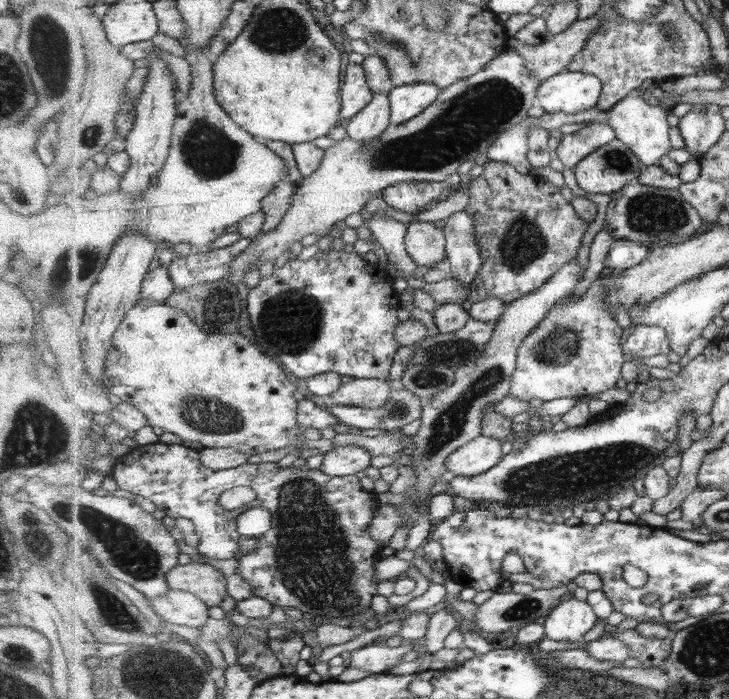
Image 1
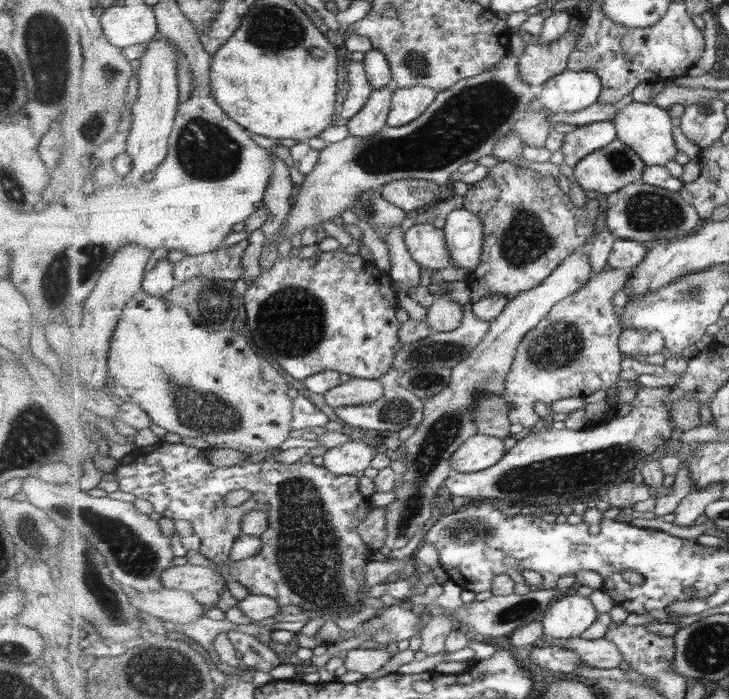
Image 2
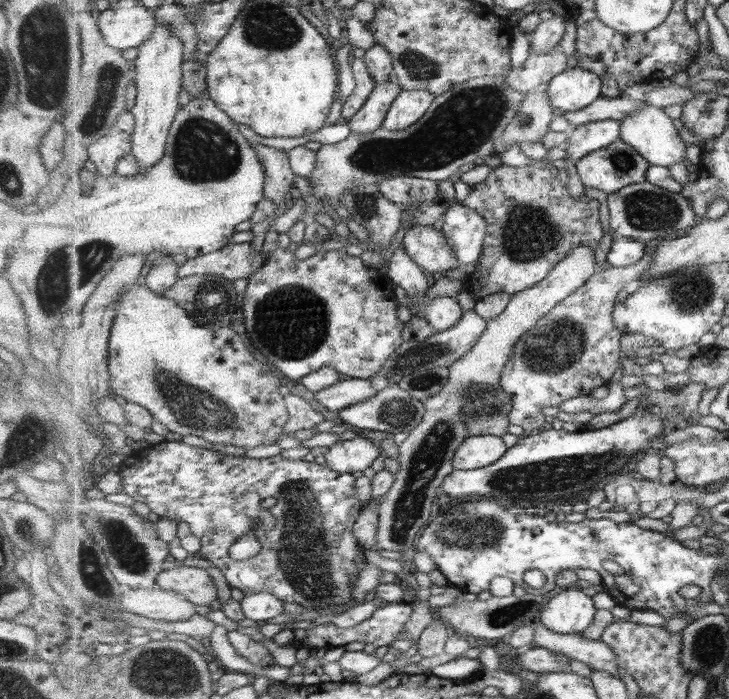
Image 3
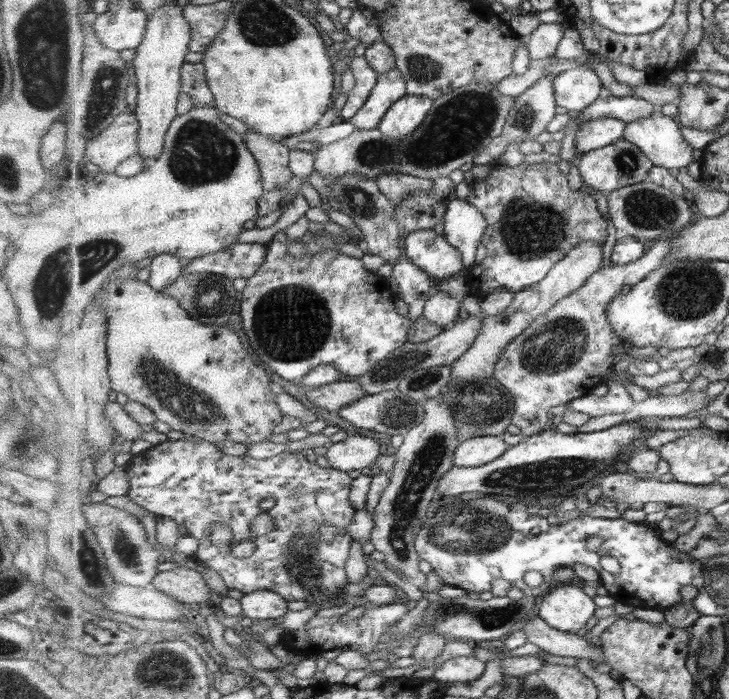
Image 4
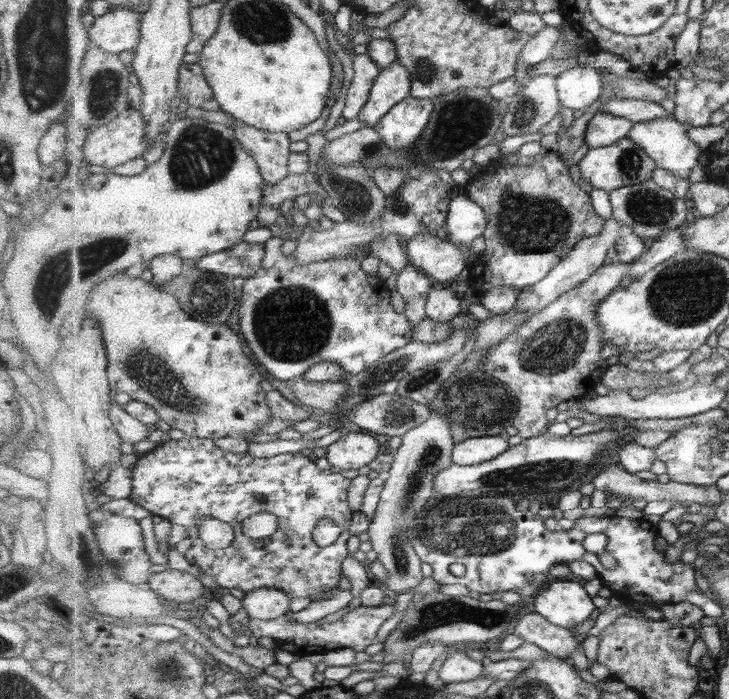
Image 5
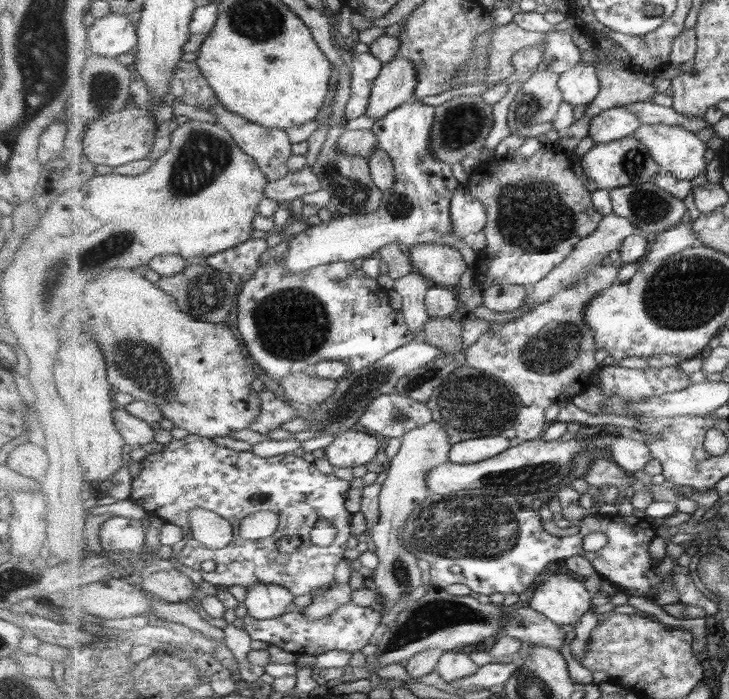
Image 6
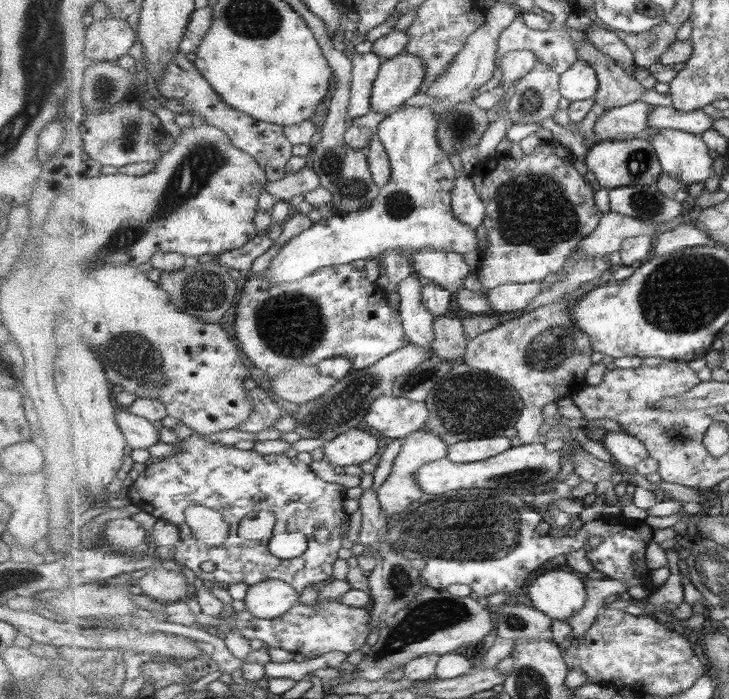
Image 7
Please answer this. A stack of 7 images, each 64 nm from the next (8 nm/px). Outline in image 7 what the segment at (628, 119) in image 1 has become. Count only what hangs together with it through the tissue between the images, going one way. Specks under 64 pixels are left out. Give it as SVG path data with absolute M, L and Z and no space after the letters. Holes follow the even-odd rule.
M653 129L651 144L665 173L685 184L704 183L713 176L713 157L703 135L684 130Z

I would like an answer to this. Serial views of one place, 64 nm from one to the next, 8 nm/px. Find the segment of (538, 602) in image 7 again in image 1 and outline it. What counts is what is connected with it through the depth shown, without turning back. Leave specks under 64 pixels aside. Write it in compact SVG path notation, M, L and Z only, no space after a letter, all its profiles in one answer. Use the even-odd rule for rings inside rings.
M567 596L545 619L545 636L561 642L580 642L599 623L589 602Z

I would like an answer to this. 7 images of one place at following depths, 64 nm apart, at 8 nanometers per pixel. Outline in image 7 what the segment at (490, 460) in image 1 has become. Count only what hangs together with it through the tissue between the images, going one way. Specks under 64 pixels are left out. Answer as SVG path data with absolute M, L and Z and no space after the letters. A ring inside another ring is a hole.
M493 436L493 438L477 438L465 440L449 446L449 460L458 464L487 461L507 452L513 447L513 442L507 436Z

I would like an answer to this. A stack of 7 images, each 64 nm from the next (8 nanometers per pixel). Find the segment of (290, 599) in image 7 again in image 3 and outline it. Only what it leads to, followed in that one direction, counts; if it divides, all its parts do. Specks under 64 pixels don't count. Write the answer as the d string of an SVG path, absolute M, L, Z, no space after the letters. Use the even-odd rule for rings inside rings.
M270 592L246 593L245 598L240 601L248 623L271 620L279 614L285 614L284 602Z

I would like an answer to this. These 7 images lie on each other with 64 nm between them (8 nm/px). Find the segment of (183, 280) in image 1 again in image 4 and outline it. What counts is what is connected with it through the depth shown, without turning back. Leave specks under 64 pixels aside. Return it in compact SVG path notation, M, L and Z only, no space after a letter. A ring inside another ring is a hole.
M237 242L225 250L191 260L182 274L222 274L227 278L250 279L266 262L267 246Z

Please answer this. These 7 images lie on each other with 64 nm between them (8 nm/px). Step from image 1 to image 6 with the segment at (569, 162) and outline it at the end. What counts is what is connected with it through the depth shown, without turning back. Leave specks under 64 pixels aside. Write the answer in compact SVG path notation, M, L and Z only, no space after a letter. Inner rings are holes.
M628 105L615 107L598 114L590 124L588 136L595 144L609 144L625 137L633 136L643 125Z

